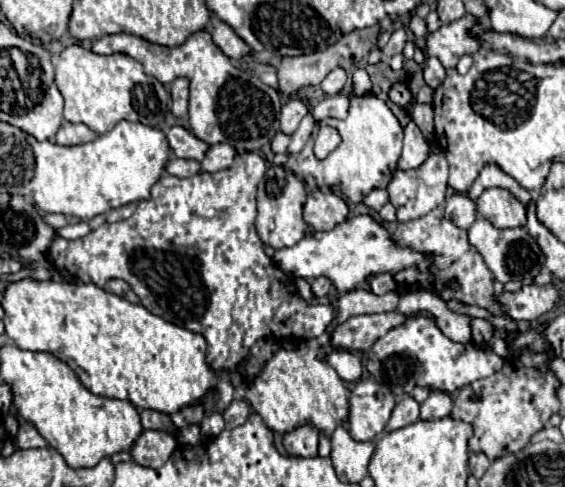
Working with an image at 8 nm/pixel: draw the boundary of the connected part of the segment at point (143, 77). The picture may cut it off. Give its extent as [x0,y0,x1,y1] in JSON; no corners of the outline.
[56,45,168,133]

